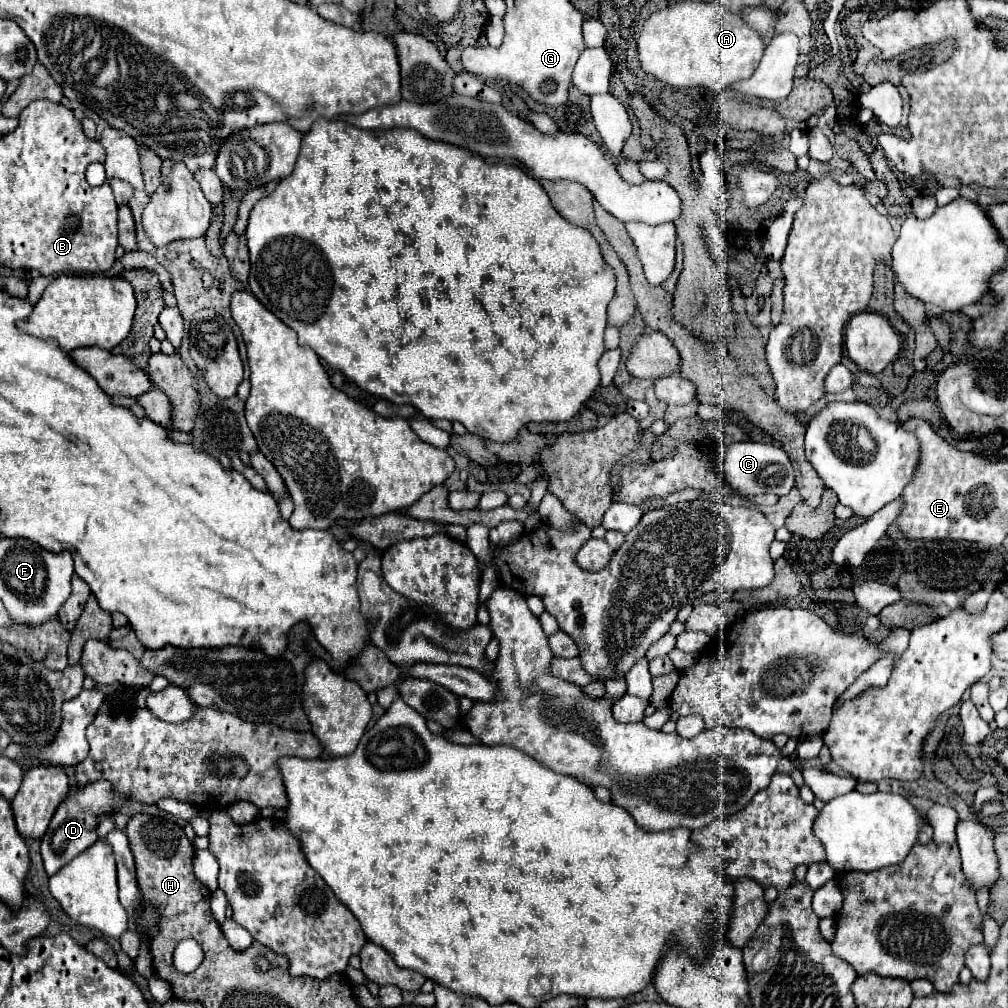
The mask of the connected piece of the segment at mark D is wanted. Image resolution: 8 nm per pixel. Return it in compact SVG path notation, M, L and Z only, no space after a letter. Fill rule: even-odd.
M92 782L86 784L86 788L80 788L76 794L68 796L60 808L54 812L50 826L46 834L42 836L42 846L40 854L44 860L44 868L48 876L54 876L62 866L66 866L72 858L76 858L80 852L84 852L88 846L92 846L98 836L96 836L96 816L108 814L112 806L120 806L126 798L112 794L110 782Z

